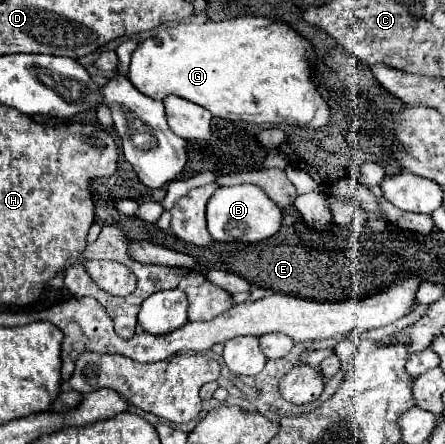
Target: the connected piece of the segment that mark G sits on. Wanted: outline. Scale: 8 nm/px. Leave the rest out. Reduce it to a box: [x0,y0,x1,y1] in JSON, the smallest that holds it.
[129,16,331,130]

